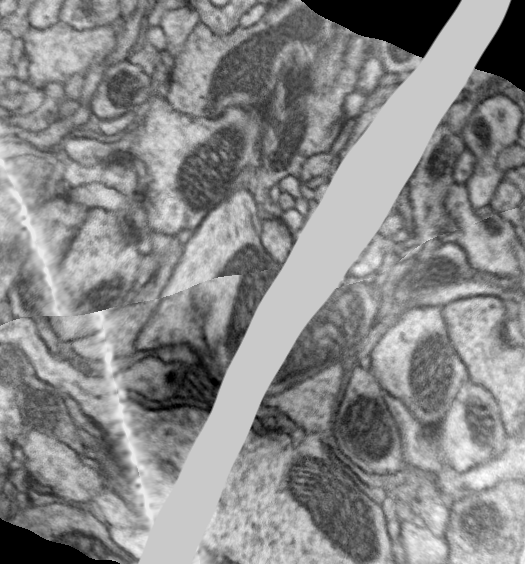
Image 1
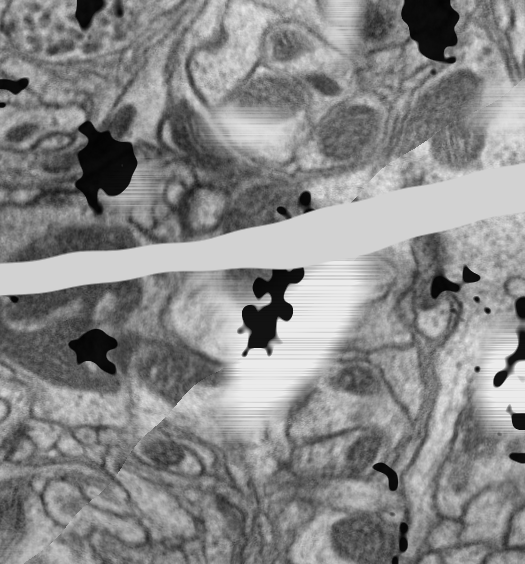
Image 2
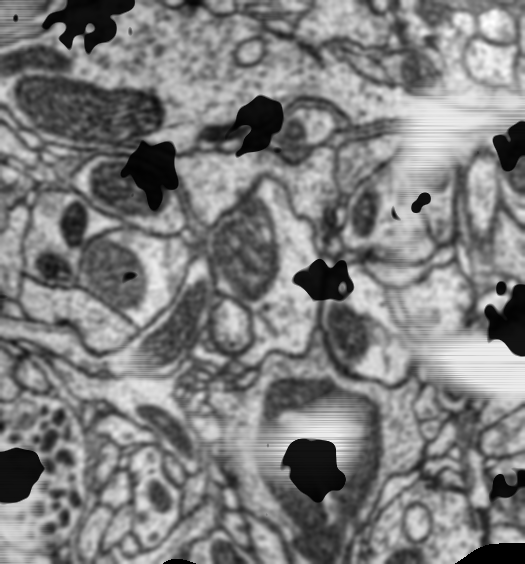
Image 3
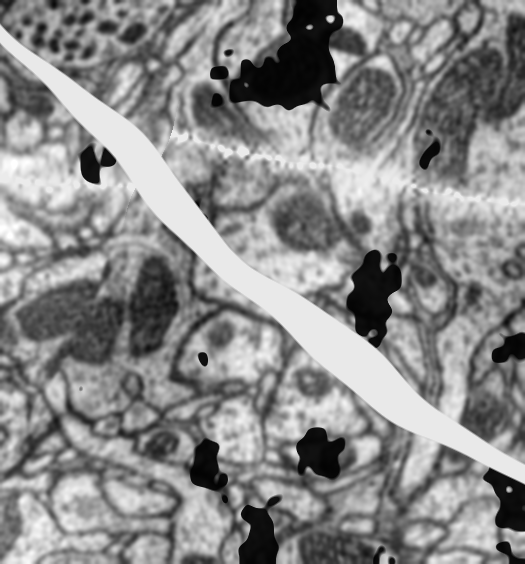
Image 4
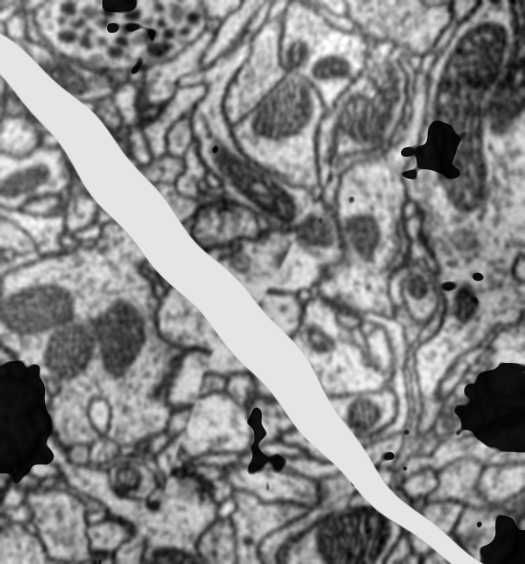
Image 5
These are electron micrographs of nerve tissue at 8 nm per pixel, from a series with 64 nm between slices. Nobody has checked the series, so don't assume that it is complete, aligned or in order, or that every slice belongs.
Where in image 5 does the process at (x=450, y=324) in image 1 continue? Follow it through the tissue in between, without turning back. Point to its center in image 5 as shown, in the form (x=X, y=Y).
(x=261, y=73)

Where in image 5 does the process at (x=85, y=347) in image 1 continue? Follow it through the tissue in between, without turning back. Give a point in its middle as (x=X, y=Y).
(x=379, y=354)

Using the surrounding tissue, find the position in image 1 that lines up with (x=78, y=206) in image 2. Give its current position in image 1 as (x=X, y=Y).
(x=318, y=141)

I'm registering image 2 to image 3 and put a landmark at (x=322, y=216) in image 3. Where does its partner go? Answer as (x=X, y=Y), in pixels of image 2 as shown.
(x=352, y=337)

